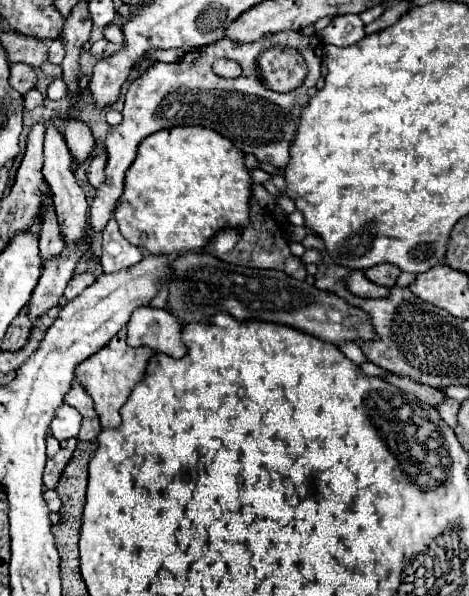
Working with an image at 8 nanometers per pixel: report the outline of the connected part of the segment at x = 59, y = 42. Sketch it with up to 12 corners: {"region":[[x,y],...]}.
{"region":[[62,37],[51,41],[48,60],[60,64],[64,58]]}

